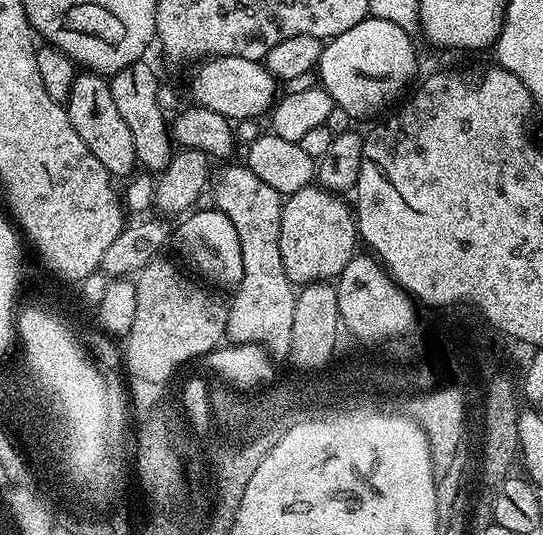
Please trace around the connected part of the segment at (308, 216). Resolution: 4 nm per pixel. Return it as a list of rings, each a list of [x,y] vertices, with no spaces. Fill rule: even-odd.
[[[311,184],[300,188],[300,192],[289,195],[283,201],[282,215],[280,216],[280,260],[284,260],[284,272],[288,280],[295,284],[307,282],[320,282],[334,280],[342,275],[348,268],[348,260],[352,260],[359,245],[356,214],[345,202],[345,197],[339,196],[333,190],[324,190],[317,184]]]

